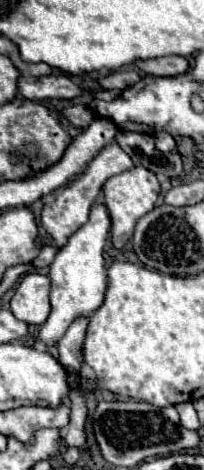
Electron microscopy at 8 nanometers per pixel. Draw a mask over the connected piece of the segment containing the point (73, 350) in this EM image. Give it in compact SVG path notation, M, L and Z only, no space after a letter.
M75 318L75 322L67 328L63 338L57 342L59 362L69 370L79 372L79 368L81 368L81 362L83 362L81 346L83 346L83 340L85 340L87 322L89 322L89 318Z

